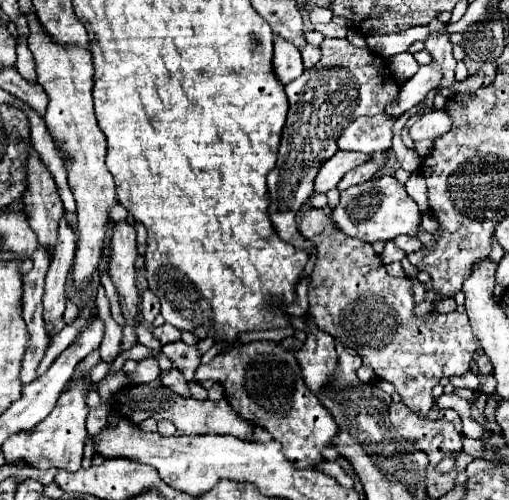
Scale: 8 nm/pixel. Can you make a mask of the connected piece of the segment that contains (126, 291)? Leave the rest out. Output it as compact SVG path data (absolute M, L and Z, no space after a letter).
M115 221L111 229L111 249L109 249L109 275L119 291L119 301L123 309L123 317L127 325L123 327L123 351L131 349L137 343L135 327L137 309L139 309L139 295L135 287L135 257L137 257L137 243L135 243L135 229L123 221Z

